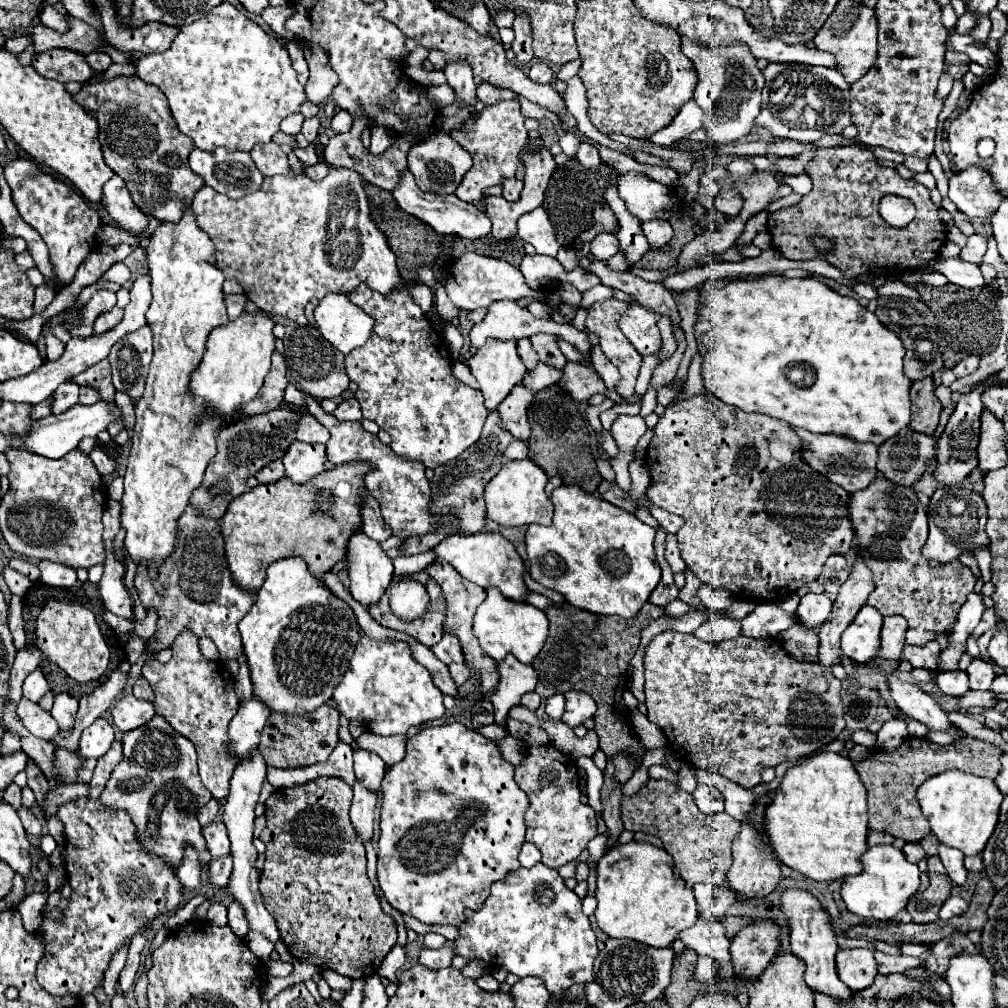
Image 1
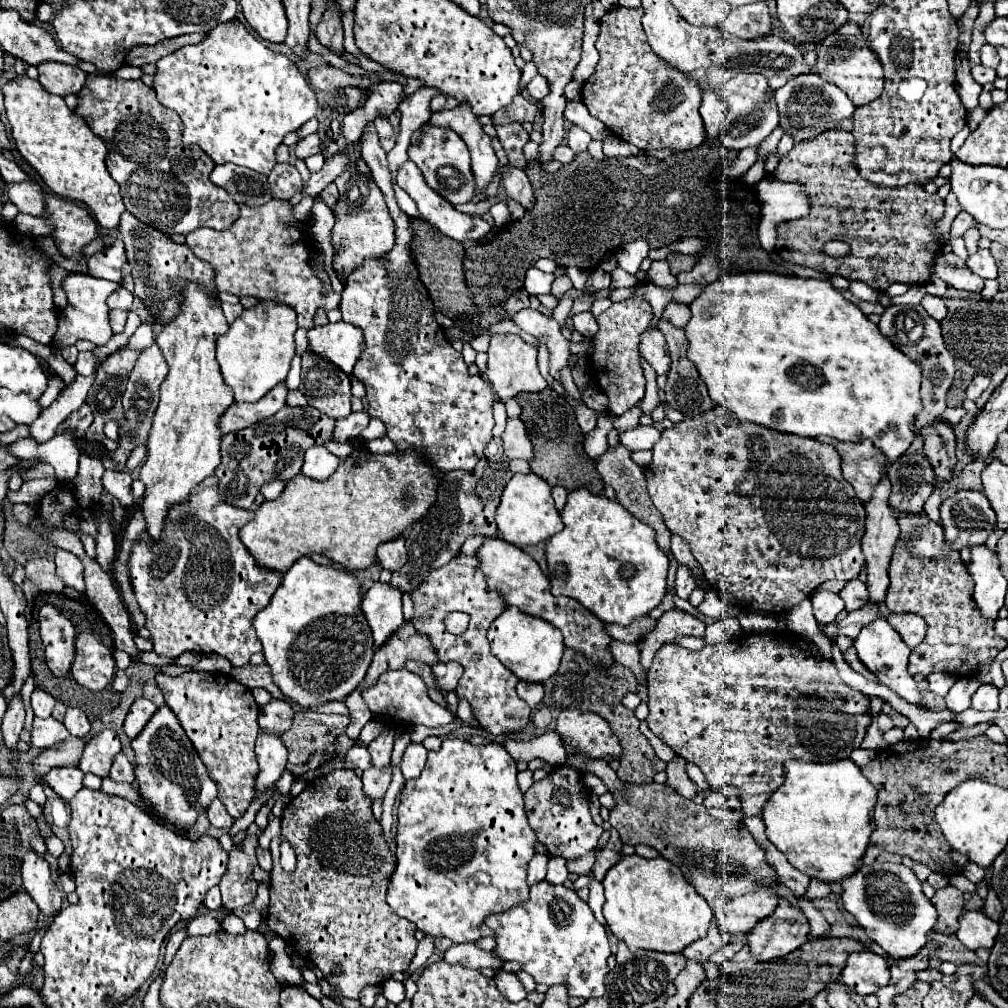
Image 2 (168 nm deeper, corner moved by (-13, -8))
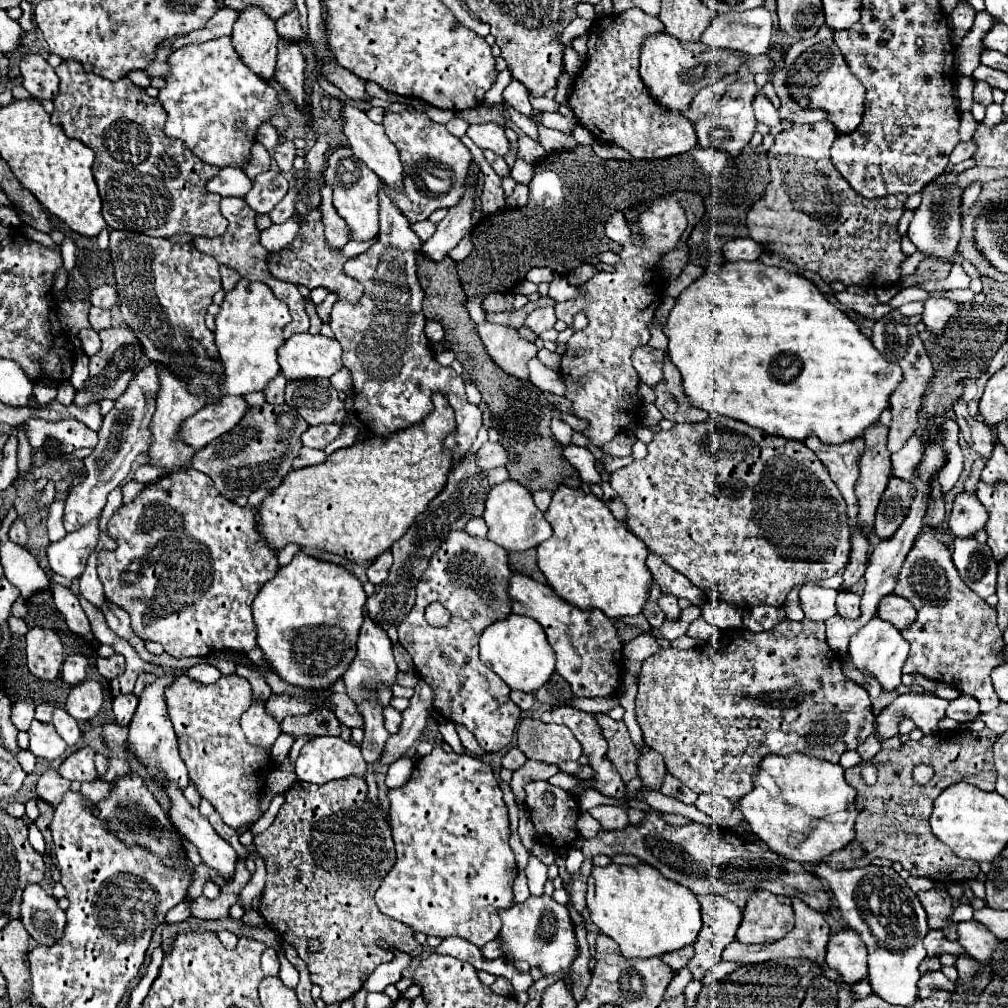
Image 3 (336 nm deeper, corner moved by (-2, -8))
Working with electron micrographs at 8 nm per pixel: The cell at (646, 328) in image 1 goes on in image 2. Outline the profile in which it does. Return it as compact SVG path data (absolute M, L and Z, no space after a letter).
M645 330L641 334L639 350L657 372L657 376L669 372L669 350L665 350L665 336L661 334L661 330Z

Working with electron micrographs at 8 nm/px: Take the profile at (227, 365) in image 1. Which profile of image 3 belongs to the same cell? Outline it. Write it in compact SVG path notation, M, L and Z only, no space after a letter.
M240 280L220 306L216 318L216 362L222 366L220 392L222 394L250 394L264 390L272 382L278 370L278 346L282 346L282 328L290 322L288 306L274 296L274 292L262 282Z

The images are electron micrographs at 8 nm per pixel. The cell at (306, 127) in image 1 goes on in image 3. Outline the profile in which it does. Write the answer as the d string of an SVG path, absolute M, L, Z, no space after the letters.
M286 140L286 142L282 142L282 144L276 146L274 160L278 162L282 174L286 174L286 172L292 170L292 160L294 160L294 158L296 158L296 146L294 146L294 142Z

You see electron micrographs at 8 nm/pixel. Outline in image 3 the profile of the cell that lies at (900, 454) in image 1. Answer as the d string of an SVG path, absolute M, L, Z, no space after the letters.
M892 478L882 494L882 502L876 512L874 532L878 538L890 538L894 530L904 522L906 510L910 510L910 502L914 500L914 484L902 482L902 478Z

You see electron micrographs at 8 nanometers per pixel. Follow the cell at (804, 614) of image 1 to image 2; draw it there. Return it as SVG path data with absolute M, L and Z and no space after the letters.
M817 590L815 596L811 598L811 604L813 604L813 616L821 624L831 624L835 616L845 608L839 594L829 590Z

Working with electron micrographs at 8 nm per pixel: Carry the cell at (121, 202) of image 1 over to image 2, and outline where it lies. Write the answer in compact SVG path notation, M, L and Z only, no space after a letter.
M125 212L121 216L119 232L125 242L127 262L131 266L131 276L133 276L133 284L135 284L133 294L143 300L145 308L149 308L149 316L157 324L165 324L165 322L171 322L173 318L177 318L177 314L181 312L181 302L183 302L181 290L185 290L185 286L189 282L205 286L209 296L217 298L213 266L209 262L197 258L189 250L189 246L175 244L167 234L145 226L137 218L131 218L129 212Z

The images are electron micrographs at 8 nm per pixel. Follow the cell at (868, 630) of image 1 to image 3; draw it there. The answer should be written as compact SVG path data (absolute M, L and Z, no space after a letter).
M872 618L862 630L858 630L852 638L850 638L850 648L848 648L850 660L854 662L854 666L864 674L864 676L872 676L880 682L880 686L884 690L896 690L900 686L900 672L902 666L908 658L908 642L902 638L902 634L888 622L880 620L880 618Z

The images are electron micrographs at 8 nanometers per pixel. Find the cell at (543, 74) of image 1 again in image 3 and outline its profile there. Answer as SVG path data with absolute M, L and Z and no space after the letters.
M512 80L508 86L506 86L506 90L504 90L504 94L502 94L516 110L520 110L522 114L530 114L532 112L532 104L530 104L530 100L528 100L528 96L530 96L530 92L526 90L526 86L522 86L522 82L518 82L518 80Z

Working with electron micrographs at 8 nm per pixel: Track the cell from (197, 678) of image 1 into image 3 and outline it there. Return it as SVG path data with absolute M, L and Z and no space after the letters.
M178 676L164 690L168 714L178 736L180 758L190 772L190 780L200 796L206 798L232 828L256 822L262 816L258 808L260 790L266 774L274 768L272 758L248 744L242 734L240 716L252 704L250 696L250 684L242 676L222 676L214 684L202 684L188 676Z

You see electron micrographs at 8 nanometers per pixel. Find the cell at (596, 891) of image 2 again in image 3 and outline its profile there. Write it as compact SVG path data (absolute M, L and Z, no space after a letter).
M571 848L566 857L566 868L570 874L579 872L582 863L584 862L584 855L581 849Z

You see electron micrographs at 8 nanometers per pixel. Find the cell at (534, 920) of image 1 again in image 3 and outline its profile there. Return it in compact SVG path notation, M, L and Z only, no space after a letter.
M530 896L526 902L508 910L498 910L502 920L500 950L508 960L524 960L538 968L542 976L562 974L562 980L572 984L572 964L578 956L578 940L574 934L574 922L564 904L558 904L552 896Z

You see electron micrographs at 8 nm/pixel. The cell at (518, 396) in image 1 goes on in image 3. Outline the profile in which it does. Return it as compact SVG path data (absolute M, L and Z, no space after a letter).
M486 442L478 450L478 466L490 470L494 466L504 466L508 462L508 452L500 442Z

